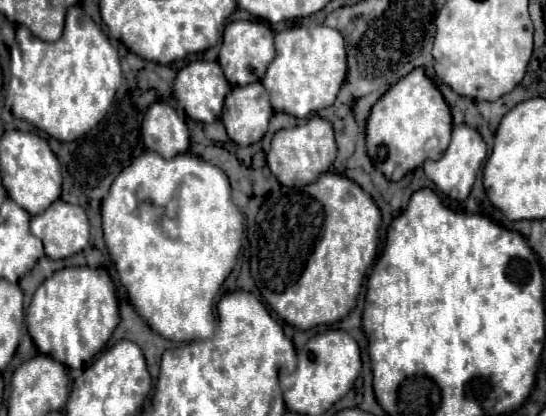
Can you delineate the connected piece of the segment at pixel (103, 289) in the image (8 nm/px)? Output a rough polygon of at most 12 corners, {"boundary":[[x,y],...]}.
{"boundary":[[105,269],[45,279],[25,315],[39,353],[81,369],[119,323]]}

